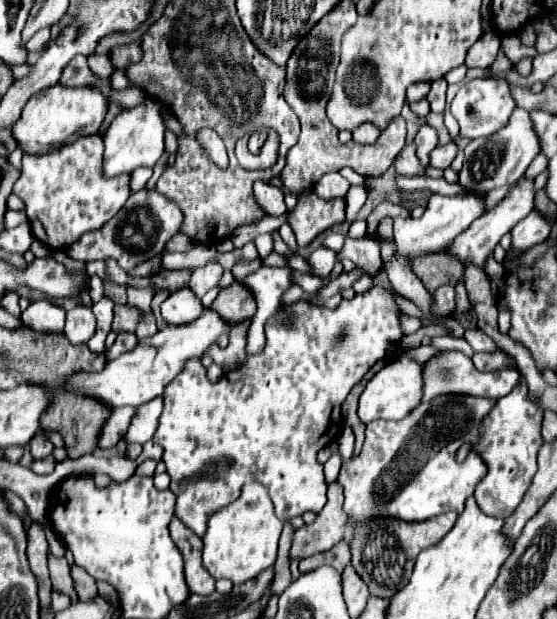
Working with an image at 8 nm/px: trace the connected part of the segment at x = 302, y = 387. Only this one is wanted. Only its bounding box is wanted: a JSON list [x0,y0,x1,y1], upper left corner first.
[152,287,402,537]

